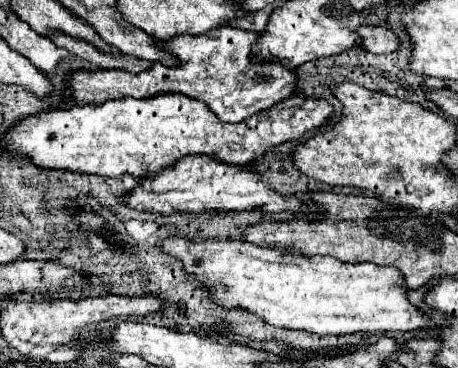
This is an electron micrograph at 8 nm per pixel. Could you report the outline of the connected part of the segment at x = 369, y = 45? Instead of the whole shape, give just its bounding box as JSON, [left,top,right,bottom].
[357,27,399,53]

